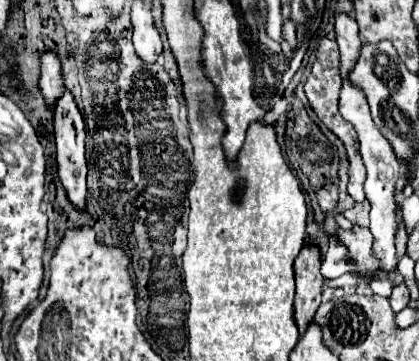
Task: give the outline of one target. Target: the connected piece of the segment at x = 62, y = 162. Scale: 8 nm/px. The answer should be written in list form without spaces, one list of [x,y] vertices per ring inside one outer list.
[[[68,90],[64,92],[64,96],[56,104],[54,136],[56,136],[56,166],[58,166],[60,182],[66,190],[66,196],[72,202],[72,206],[78,212],[86,212],[86,156],[84,156],[86,130],[84,130],[82,114],[80,114],[80,110],[78,110],[78,106]]]

